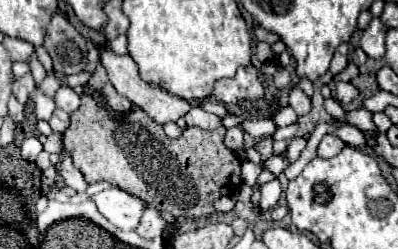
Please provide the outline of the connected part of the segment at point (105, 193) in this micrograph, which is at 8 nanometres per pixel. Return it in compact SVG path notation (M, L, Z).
M120 188L102 190L92 200L96 202L102 216L106 216L120 230L134 230L138 226L142 214L150 206L148 202L144 202L138 196L128 194Z

